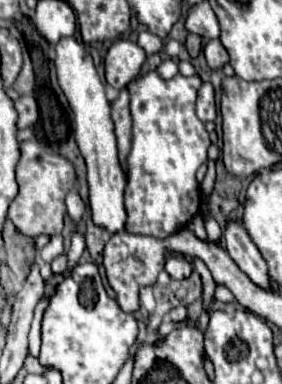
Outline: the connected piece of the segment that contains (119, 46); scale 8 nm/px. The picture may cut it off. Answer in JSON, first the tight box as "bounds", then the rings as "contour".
{"bounds":[104,40,146,88],"contour":[[[116,40],[104,58],[106,82],[112,88],[126,88],[130,80],[140,74],[140,68],[146,60],[146,52],[130,40]]]}

